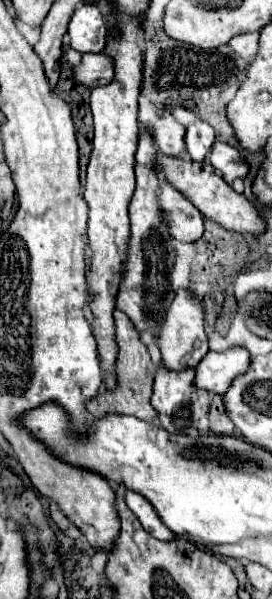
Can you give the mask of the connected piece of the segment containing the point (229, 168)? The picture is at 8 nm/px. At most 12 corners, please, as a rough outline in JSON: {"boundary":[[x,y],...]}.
{"boundary":[[215,143],[209,161],[227,183],[245,179],[249,165],[239,149]]}

